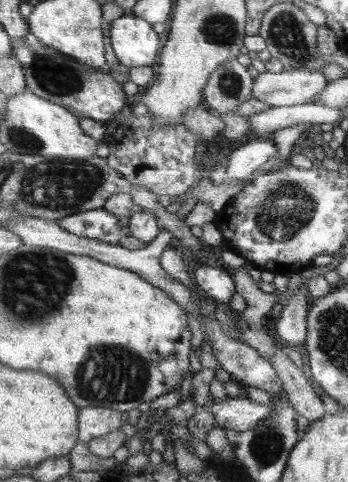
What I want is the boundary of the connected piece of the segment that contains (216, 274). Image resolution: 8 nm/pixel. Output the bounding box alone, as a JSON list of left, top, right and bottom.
[194,265,238,307]

